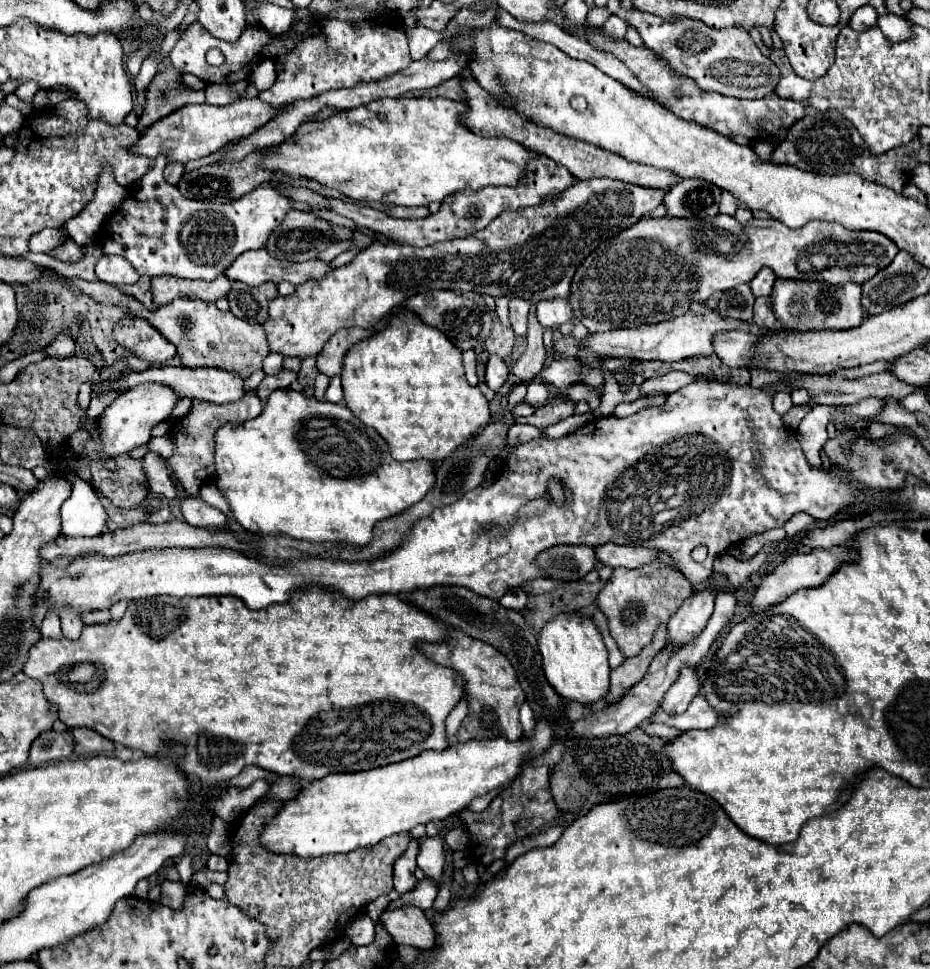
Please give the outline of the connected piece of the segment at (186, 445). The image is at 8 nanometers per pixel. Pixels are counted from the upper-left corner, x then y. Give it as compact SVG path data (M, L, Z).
M252 392L244 402L228 402L228 404L212 404L204 400L194 400L192 410L188 416L180 418L172 426L172 438L176 440L176 454L168 460L170 470L174 472L176 480L182 484L186 494L198 496L200 486L204 482L214 480L214 430L220 428L224 422L246 422L250 418L256 418L262 412L260 398Z

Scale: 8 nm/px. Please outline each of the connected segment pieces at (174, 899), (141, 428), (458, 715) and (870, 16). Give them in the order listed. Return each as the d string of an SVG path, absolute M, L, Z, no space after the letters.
M164 880L160 884L160 902L164 906L170 906L170 908L180 908L182 902L184 902L184 894L186 894L186 886L182 882L168 882Z
M144 382L144 384L138 384L132 390L126 390L98 418L100 440L90 440L88 442L86 454L84 454L84 462L90 464L90 460L96 458L100 452L104 452L108 456L116 456L116 454L130 452L132 448L146 444L150 440L152 428L158 426L160 422L168 420L172 410L174 410L174 406L180 400L182 400L182 396L176 394L170 386L162 386L162 384L156 384L156 382Z
M461 699L459 704L449 713L445 721L447 738L451 743L457 741L456 734L461 726L462 720L468 714L468 706L464 703L467 703L466 700Z
M864 6L864 8L860 8L860 10L852 16L850 26L852 26L854 30L866 30L866 28L870 28L870 26L876 24L876 18L878 18L876 8L874 8L874 6Z

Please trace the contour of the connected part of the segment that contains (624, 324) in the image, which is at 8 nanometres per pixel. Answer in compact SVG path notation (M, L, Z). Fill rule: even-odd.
M716 214L714 218L694 218L694 220L688 220L688 218L674 218L674 216L666 216L666 218L644 218L640 222L636 222L632 228L616 234L616 238L610 242L610 248L602 250L602 248L596 248L582 264L580 268L576 270L574 278L572 278L572 284L570 284L570 304L574 308L574 316L590 330L590 332L604 332L604 330L616 330L616 328L636 328L640 324L654 324L654 322L664 322L668 318L674 318L674 316L680 316L684 314L684 310L688 310L688 306L694 302L704 302L708 300L714 292L724 292L724 290L730 290L742 282L750 282L756 272L762 268L762 266L768 266L772 268L780 278L792 278L792 280L824 280L824 282L830 282L830 284L846 284L846 282L866 282L868 278L872 278L878 270L886 268L894 256L898 254L898 246L886 238L884 234L880 232L862 232L862 230L848 230L844 228L842 224L838 222L826 222L826 220L810 220L808 224L804 224L802 228L798 230L792 230L788 226L784 226L782 222L778 220L756 220L756 222L738 222L734 216L726 216L726 214ZM652 244L658 246L658 254L654 256L652 254Z

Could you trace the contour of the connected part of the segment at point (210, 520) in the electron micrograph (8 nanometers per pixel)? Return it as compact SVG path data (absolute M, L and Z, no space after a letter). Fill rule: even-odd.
M186 498L182 502L182 514L186 522L196 528L224 528L226 524L226 516L200 498Z

